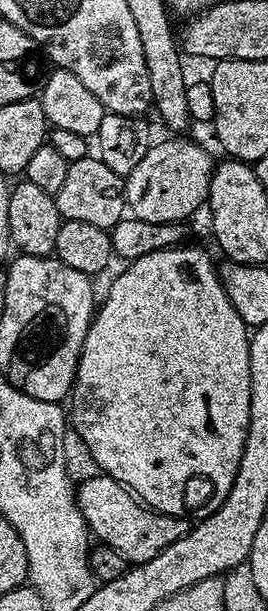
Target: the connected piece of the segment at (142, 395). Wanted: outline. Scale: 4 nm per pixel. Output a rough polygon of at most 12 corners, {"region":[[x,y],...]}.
{"region":[[202,248],[131,260],[70,427],[199,521],[250,425],[250,328]]}

